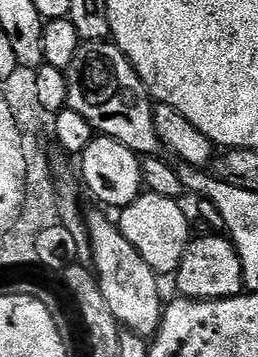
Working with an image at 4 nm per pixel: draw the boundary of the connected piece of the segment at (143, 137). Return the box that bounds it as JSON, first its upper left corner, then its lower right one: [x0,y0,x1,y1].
[64,40,164,158]

